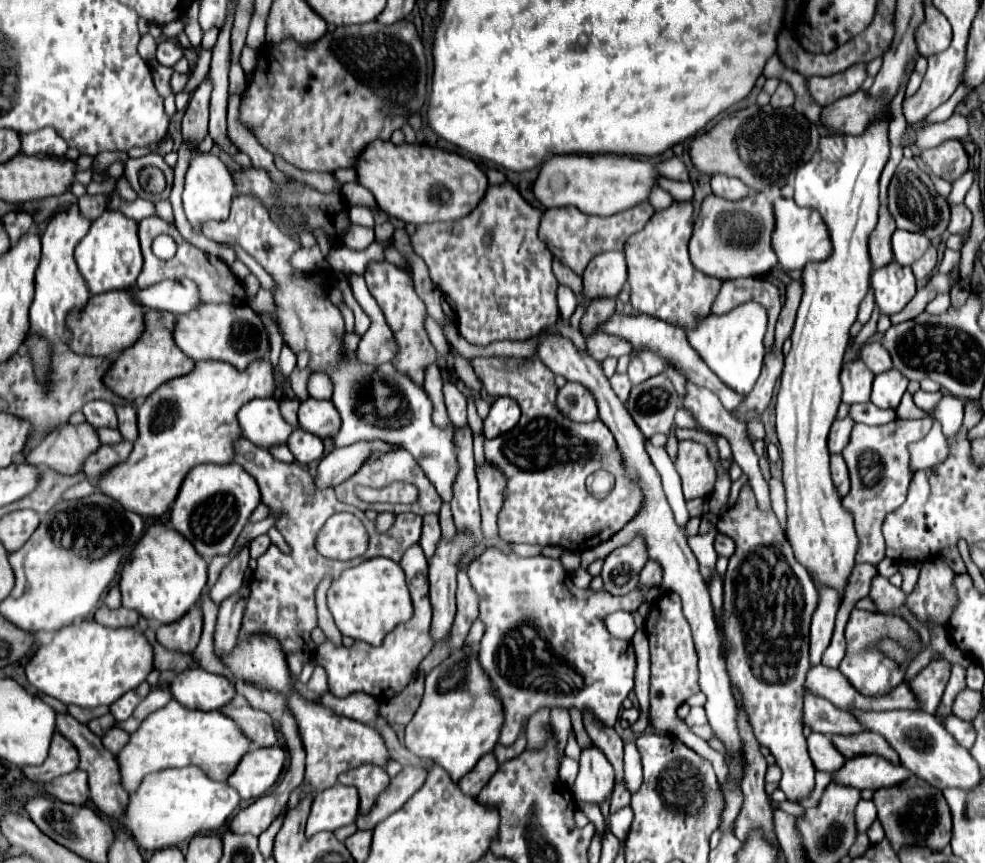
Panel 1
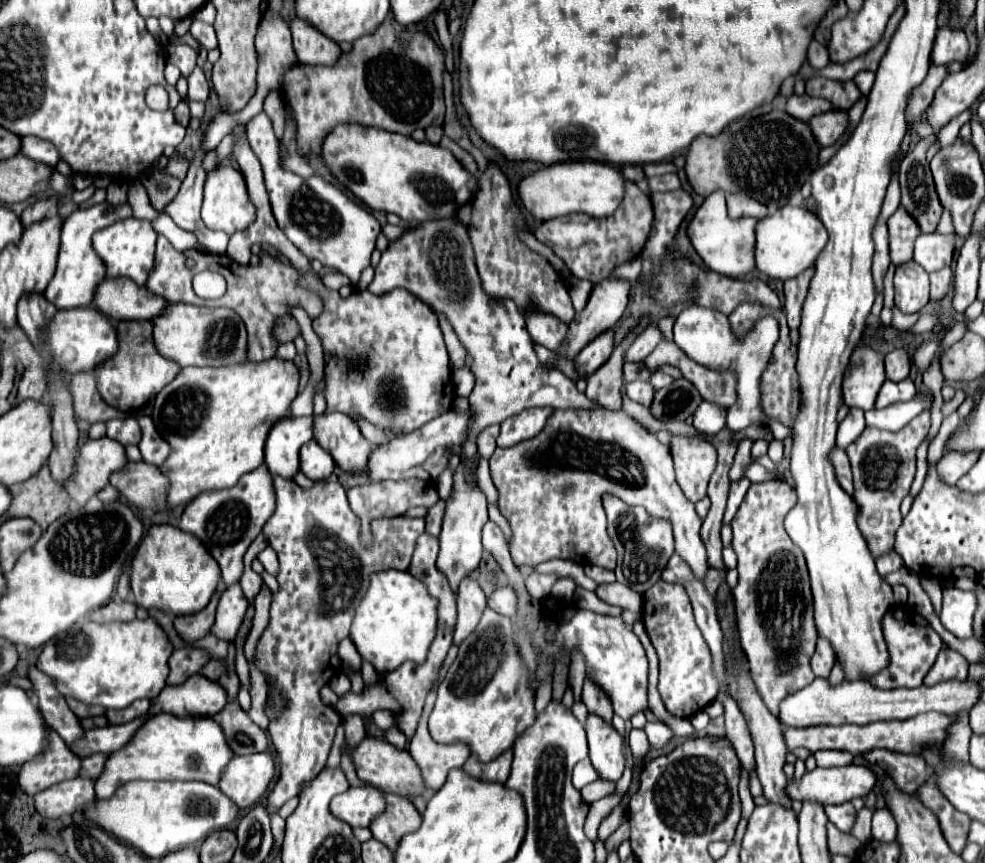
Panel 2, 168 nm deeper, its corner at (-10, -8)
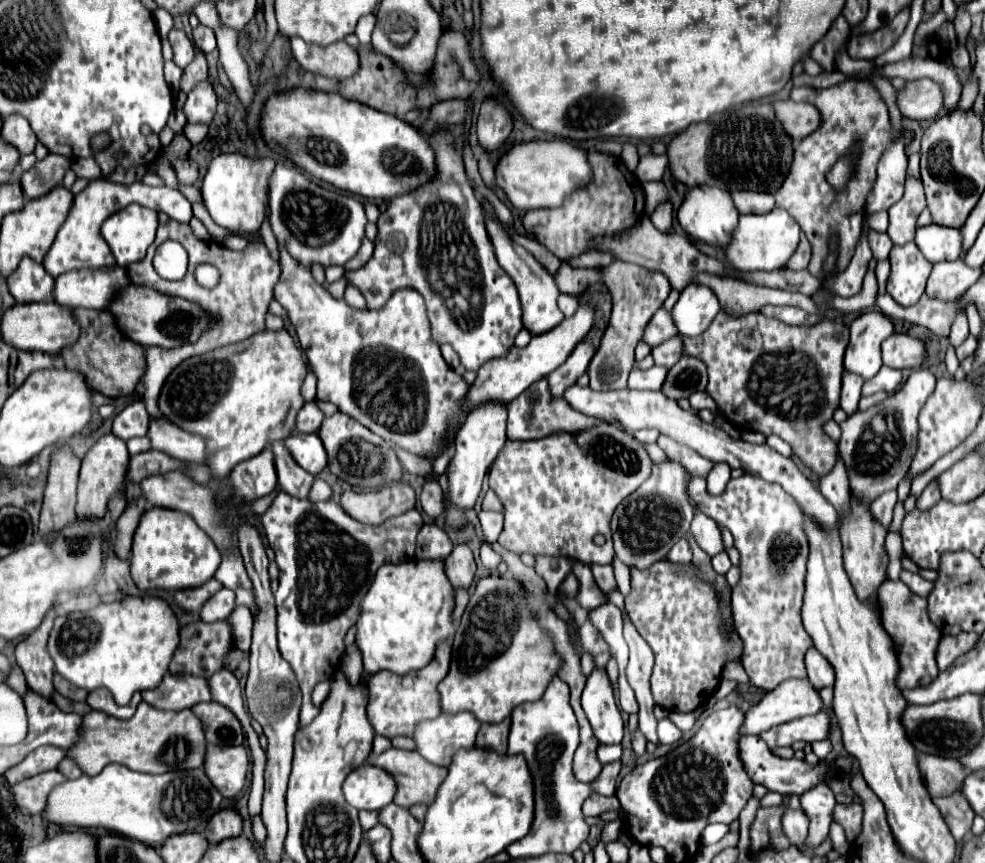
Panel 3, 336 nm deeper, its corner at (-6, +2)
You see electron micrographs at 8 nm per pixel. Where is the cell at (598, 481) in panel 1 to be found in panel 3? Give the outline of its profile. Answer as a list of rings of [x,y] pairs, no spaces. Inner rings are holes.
[[[663,460],[661,464],[653,464],[653,472],[641,488],[637,488],[629,498],[621,502],[615,510],[611,520],[613,530],[613,544],[615,556],[623,560],[627,566],[647,568],[653,562],[667,556],[673,544],[687,536],[691,520],[693,520],[693,506],[689,504],[687,496],[687,470],[683,464],[675,460]]]

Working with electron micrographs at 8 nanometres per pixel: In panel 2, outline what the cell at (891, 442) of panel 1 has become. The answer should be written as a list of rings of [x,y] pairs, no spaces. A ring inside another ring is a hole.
[[[923,412],[899,432],[865,428],[865,432],[847,448],[855,482],[853,498],[859,506],[857,524],[875,560],[893,550],[895,532],[901,526],[899,506],[901,500],[909,494],[911,482],[915,478],[915,450],[929,434],[929,426],[931,426],[929,412]]]

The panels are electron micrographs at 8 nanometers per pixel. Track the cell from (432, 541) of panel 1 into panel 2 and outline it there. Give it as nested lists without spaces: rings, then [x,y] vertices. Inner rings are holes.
[[[439,500],[433,508],[429,508],[429,512],[427,512],[427,516],[425,516],[427,532],[429,532],[431,536],[439,536],[443,516],[445,516],[445,502],[443,502],[443,500]]]

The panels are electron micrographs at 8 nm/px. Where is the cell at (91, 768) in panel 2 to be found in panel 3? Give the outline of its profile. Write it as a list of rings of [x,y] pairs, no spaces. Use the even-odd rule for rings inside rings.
[[[65,758],[65,760],[61,760],[61,764],[57,766],[57,770],[65,776],[65,778],[69,778],[69,780],[73,780],[73,778],[79,778],[83,772],[79,770],[79,766],[71,760],[71,758]]]

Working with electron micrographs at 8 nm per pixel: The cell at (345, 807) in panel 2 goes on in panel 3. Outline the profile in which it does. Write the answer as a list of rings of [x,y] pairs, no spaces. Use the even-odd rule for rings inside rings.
[[[363,764],[347,776],[343,792],[345,800],[357,810],[381,810],[393,802],[397,782],[383,768]]]

